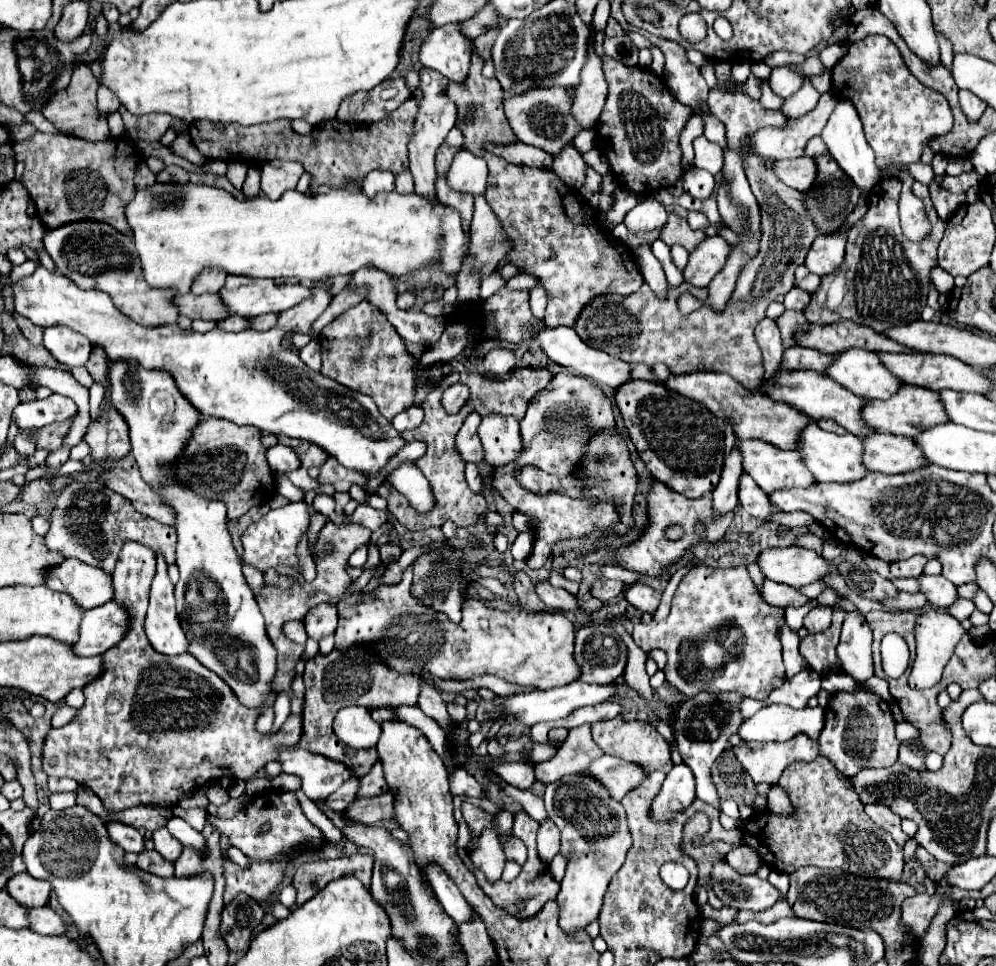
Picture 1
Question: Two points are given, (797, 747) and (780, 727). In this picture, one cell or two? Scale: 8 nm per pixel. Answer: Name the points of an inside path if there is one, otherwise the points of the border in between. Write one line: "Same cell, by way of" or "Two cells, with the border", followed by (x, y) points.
Two cells, with the border (745, 741), (758, 741), (764, 743), (788, 742), (788, 740), (791, 740), (796, 735), (801, 733), (807, 734), (812, 740), (817, 741)

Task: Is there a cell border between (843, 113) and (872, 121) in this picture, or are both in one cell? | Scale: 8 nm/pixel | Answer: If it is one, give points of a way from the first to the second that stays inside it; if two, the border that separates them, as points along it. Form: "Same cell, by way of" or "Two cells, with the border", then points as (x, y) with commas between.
Two cells, with the border (839, 101), (843, 99), (850, 100), (855, 111), (858, 113), (866, 140), (872, 147), (872, 150), (874, 150), (875, 161), (880, 169), (881, 179)

